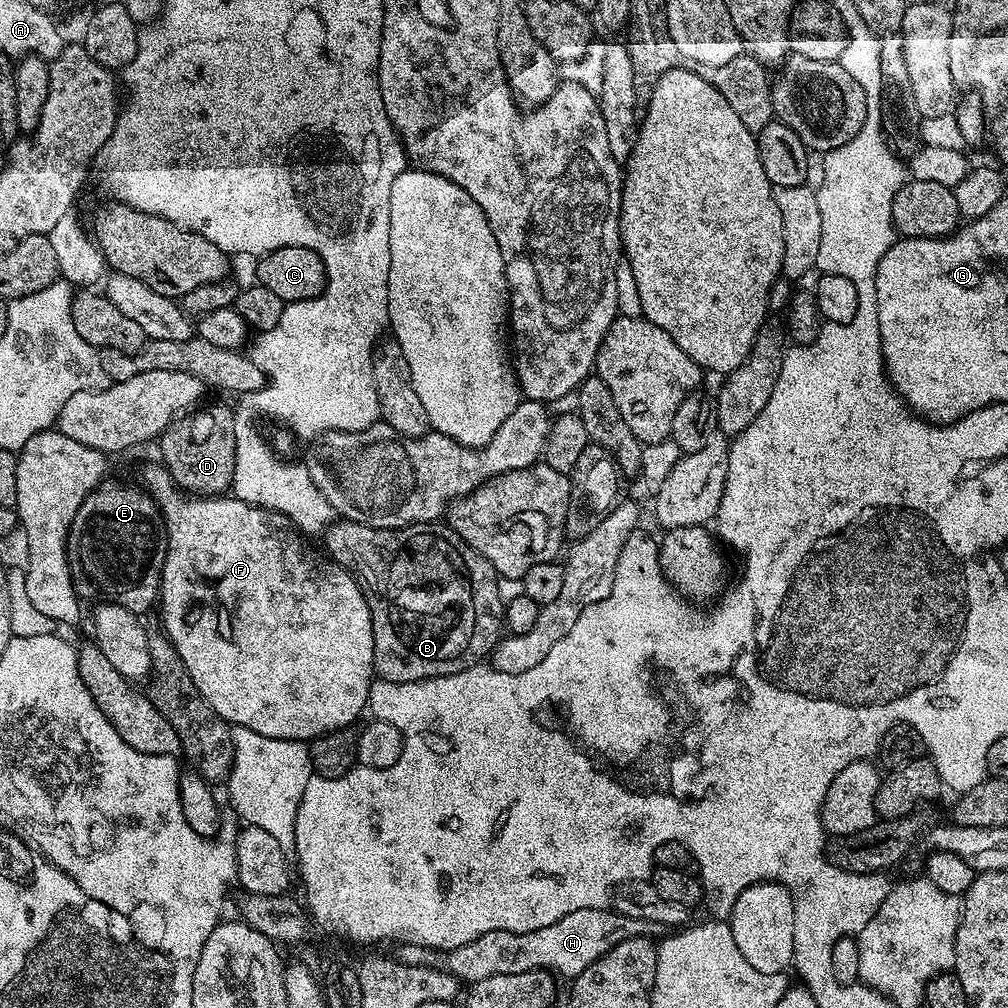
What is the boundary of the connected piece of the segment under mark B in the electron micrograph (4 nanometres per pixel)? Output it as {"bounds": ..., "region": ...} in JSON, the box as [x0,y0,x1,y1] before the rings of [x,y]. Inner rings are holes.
{"bounds":[322,518,506,684],"region":[[[340,518],[328,525],[322,539],[324,539],[325,546],[328,547],[326,549],[327,555],[336,563],[343,564],[360,584],[360,589],[364,591],[364,597],[370,606],[370,614],[372,615],[372,633],[374,634],[374,662],[372,667],[379,679],[405,684],[406,682],[429,680],[435,676],[453,676],[455,672],[467,672],[472,665],[481,663],[500,643],[504,628],[504,606],[506,603],[505,597],[500,597],[501,581],[497,577],[494,566],[490,566],[490,562],[470,547],[453,528],[440,522],[408,524],[405,528],[375,528]]]}

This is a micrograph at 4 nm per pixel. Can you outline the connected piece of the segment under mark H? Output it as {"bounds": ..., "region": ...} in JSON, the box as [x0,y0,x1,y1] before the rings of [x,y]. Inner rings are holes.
{"bounds":[442,908,665,985],"region":[[[608,908],[574,910],[574,914],[566,914],[566,918],[558,918],[558,922],[542,926],[542,930],[494,930],[490,934],[482,934],[482,938],[474,942],[466,942],[466,946],[445,951],[442,968],[457,980],[469,985],[478,983],[482,978],[494,978],[494,974],[526,974],[526,970],[543,970],[560,978],[574,978],[582,974],[586,966],[598,962],[602,954],[614,950],[618,942],[626,942],[626,938],[635,936],[660,938],[665,932],[663,924],[626,918],[621,912]]]}

